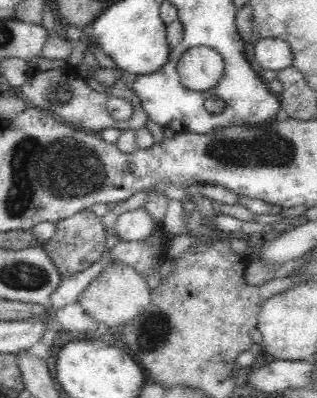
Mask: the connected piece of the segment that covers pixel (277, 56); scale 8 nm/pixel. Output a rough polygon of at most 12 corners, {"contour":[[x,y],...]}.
{"contour":[[285,40],[255,41],[254,59],[263,70],[277,72],[292,65]]}

